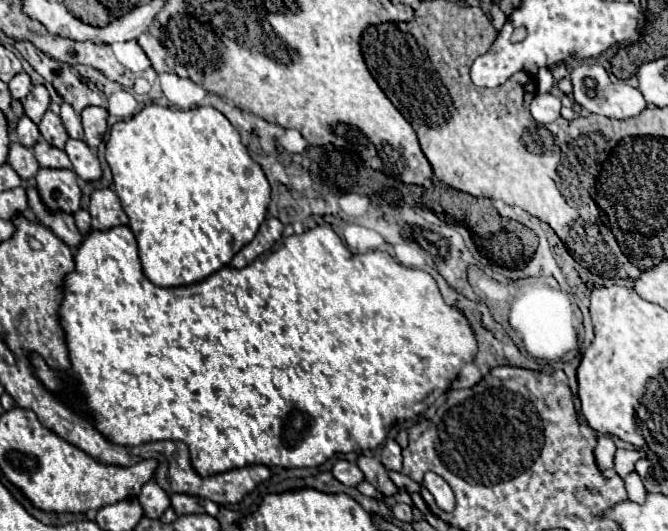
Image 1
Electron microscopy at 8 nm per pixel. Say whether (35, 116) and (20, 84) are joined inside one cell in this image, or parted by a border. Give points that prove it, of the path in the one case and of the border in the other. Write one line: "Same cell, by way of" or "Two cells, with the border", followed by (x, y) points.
Two cells, with the border (22, 101), (23, 99), (25, 99), (25, 97), (27, 97), (29, 91), (31, 91), (31, 89), (34, 86)

